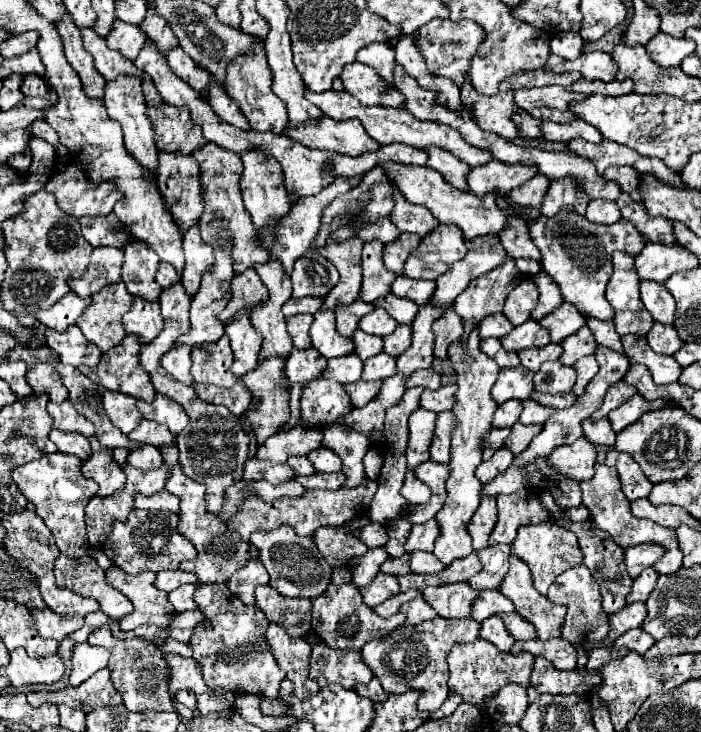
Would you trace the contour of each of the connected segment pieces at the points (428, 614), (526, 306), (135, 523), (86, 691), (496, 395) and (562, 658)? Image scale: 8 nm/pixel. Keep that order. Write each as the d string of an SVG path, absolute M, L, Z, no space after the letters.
M423 595L419 599L411 601L411 603L403 603L401 613L405 613L405 617L407 617L405 625L417 625L417 623L421 623L425 619L435 619L437 617L435 609L431 605L427 605Z
M523 281L519 287L515 287L515 291L511 291L511 295L505 301L505 317L513 323L513 325L521 325L529 319L535 303L537 303L537 287L531 281Z
M131 509L131 517L127 517L127 523L113 523L113 531L107 537L103 551L113 561L113 565L121 567L125 573L159 573L163 569L177 569L185 559L195 559L195 547L189 539L175 531L173 523L167 523L167 511L151 509Z
M109 669L97 671L93 677L87 679L87 683L79 687L65 687L61 691L49 691L49 693L29 693L27 701L33 707L41 707L43 703L55 703L55 705L67 705L73 709L81 709L85 713L91 713L93 709L101 707L113 707L121 703L121 695L111 685Z
M523 365L515 367L515 369L507 369L503 367L499 371L499 377L493 385L493 399L501 405L509 399L527 399L533 393L533 373L527 371Z
M565 639L515 641L511 647L511 653L521 653L521 651L529 651L535 657L537 655L545 657L559 671L571 671L571 669L575 669L575 663L577 663L577 651L575 651L573 643L567 643Z

